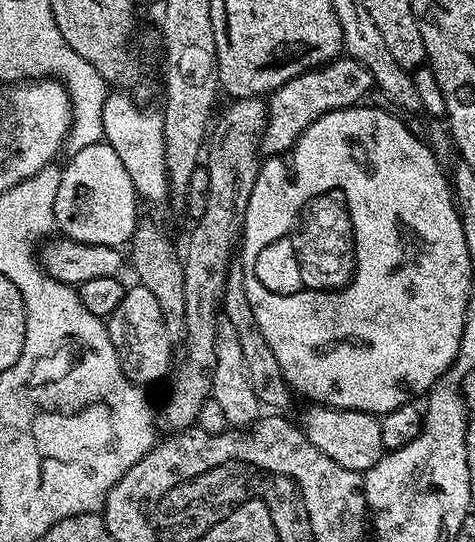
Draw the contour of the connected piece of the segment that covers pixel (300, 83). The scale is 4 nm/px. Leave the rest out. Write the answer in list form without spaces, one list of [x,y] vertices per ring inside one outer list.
[[[341,56],[338,58],[333,58],[331,62],[324,63],[323,66],[317,66],[314,70],[307,70],[305,74],[299,74],[296,78],[291,78],[286,84],[282,84],[277,90],[272,91],[270,97],[267,99],[266,105],[268,108],[268,122],[264,125],[264,130],[260,133],[260,153],[264,156],[284,156],[291,151],[292,147],[295,146],[296,142],[302,136],[302,132],[306,128],[310,128],[310,124],[314,124],[314,120],[318,120],[323,114],[328,114],[332,110],[344,110],[347,106],[355,106],[357,104],[363,103],[364,98],[368,94],[368,89],[373,89],[373,81],[371,73],[366,69],[362,68],[362,64],[358,64],[358,60],[347,56]]]

